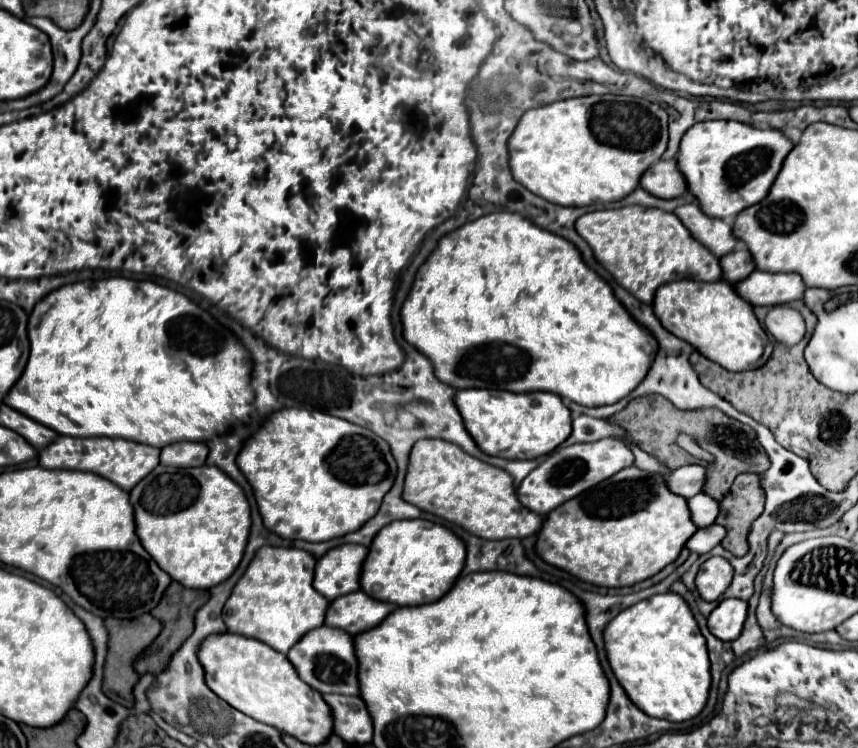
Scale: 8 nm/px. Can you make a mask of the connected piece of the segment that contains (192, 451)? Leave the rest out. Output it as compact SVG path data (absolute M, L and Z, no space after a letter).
M176 442L172 446L164 446L160 454L160 464L164 466L202 466L208 456L208 446L200 442Z

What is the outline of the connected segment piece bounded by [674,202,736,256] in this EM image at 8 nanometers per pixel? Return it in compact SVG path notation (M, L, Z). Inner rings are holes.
M694 202L678 206L674 214L680 218L680 222L684 222L684 226L688 226L688 230L694 234L692 238L708 246L712 254L724 256L734 250L736 238L732 234L732 224L728 224L726 220L702 214L702 210Z

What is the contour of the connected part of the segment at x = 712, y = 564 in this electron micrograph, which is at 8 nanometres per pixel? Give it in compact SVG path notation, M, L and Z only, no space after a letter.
M722 556L708 558L700 566L698 576L696 576L696 588L702 596L702 600L706 600L706 602L718 600L722 596L722 592L728 588L732 576L734 576L734 570L726 558L722 558Z

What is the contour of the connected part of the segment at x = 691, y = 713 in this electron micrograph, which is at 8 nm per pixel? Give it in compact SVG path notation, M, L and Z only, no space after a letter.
M654 594L622 610L604 630L608 664L630 702L652 718L684 722L702 712L710 690L706 640L682 596Z

